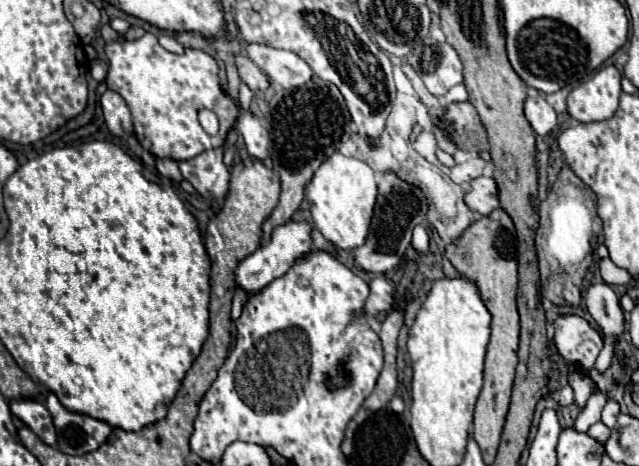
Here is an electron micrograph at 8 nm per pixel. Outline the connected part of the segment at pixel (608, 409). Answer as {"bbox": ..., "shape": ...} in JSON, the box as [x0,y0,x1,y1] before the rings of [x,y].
{"bbox":[602,402,618,429],"shape":[[[606,402],[606,406],[602,408],[602,422],[613,429],[616,424],[616,418],[618,418],[618,404],[616,402]]]}

